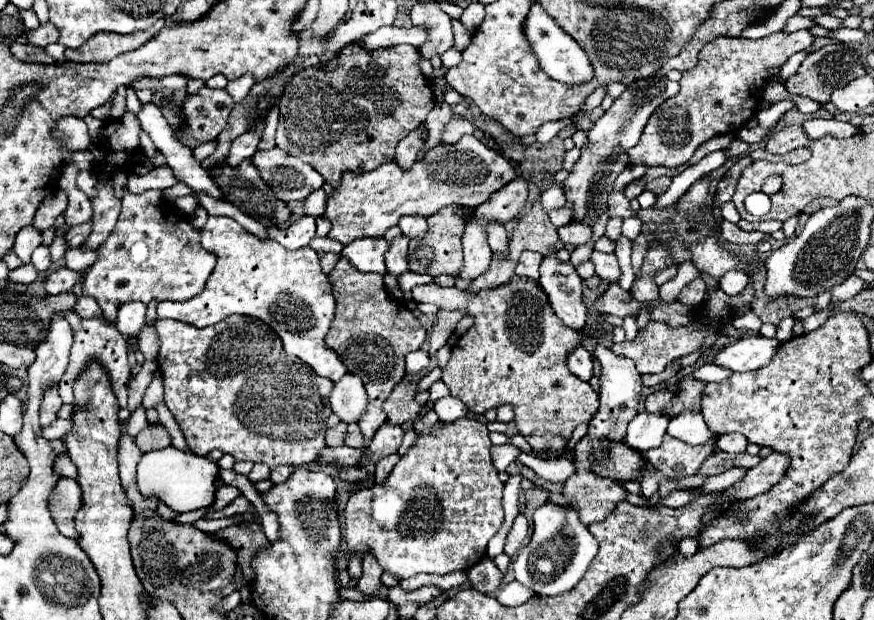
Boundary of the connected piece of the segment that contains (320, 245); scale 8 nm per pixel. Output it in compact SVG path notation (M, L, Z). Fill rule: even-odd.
M329 237L313 239L313 241L311 241L311 247L313 247L315 251L333 251L333 253L341 253L341 251L343 251L343 243L333 241L333 239L329 239Z

